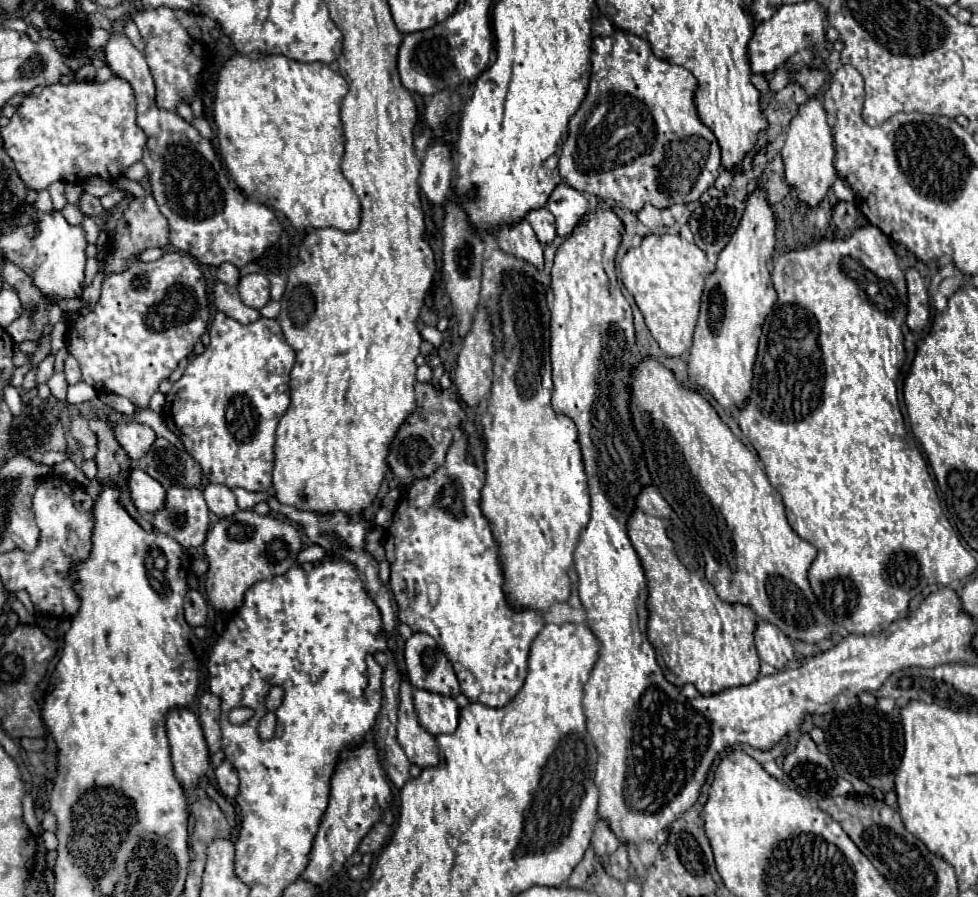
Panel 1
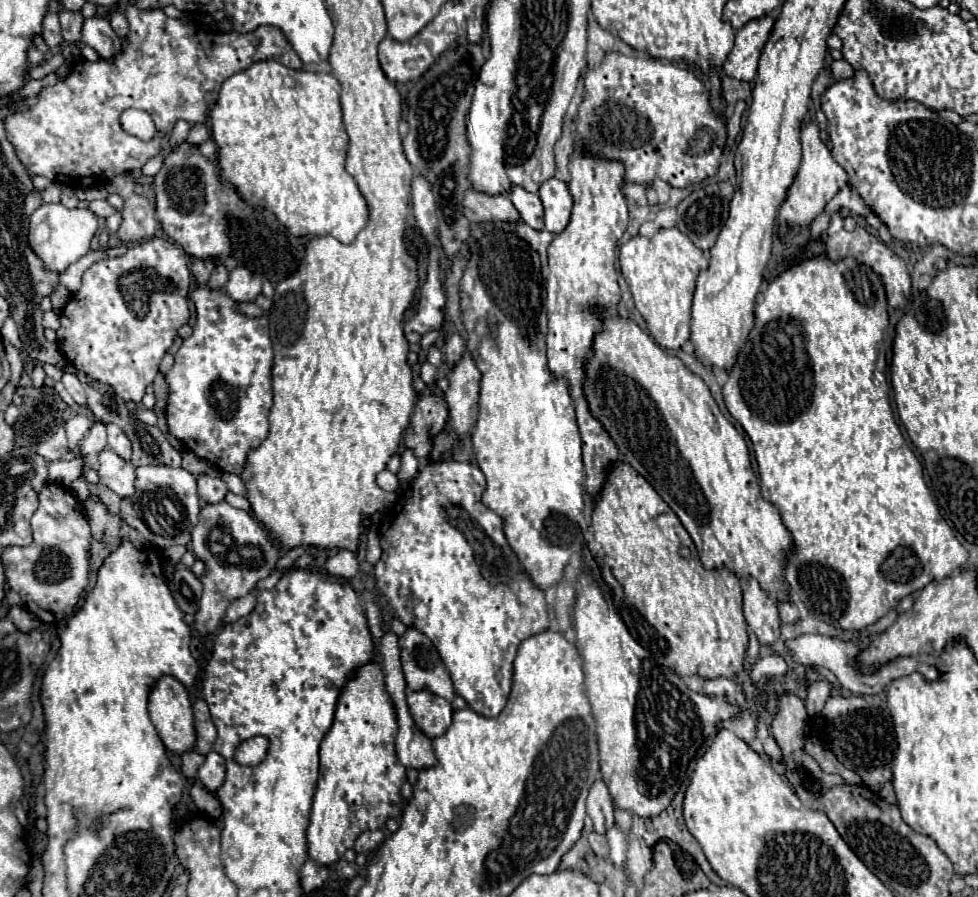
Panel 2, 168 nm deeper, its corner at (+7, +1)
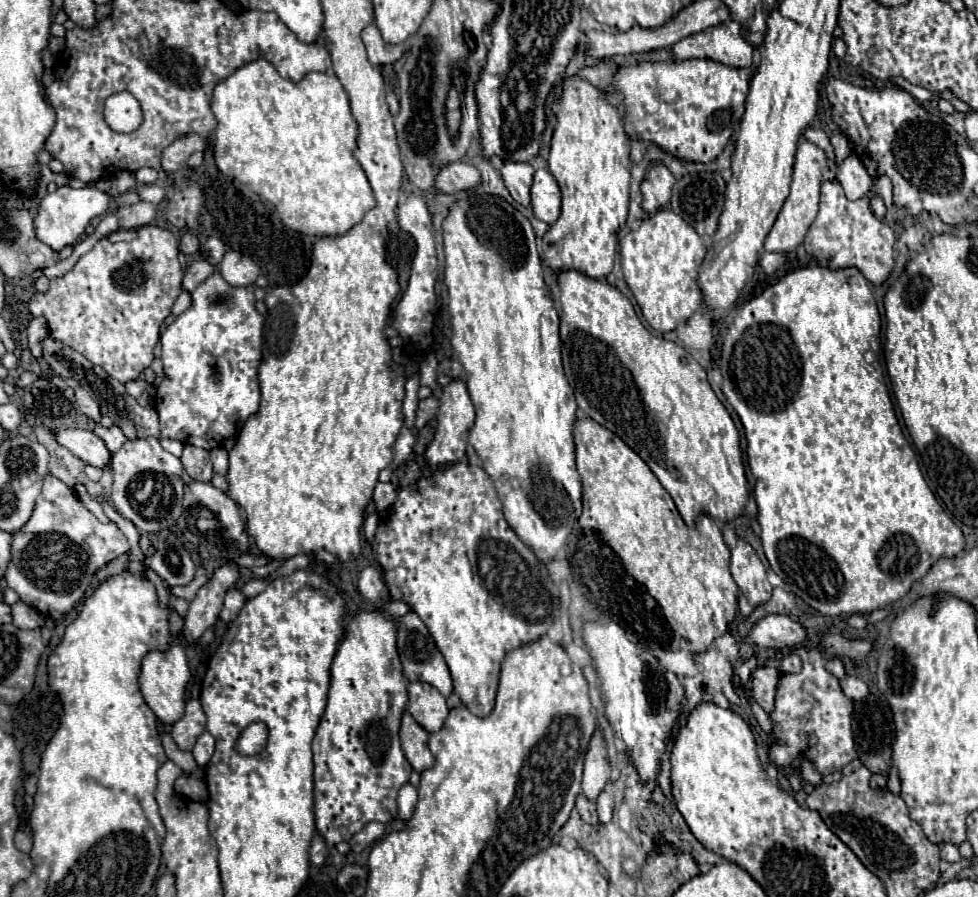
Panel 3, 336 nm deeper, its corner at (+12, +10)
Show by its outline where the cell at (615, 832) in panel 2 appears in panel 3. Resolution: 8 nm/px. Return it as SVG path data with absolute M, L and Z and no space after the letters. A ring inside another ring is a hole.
M603 791L603 793L597 797L595 805L597 805L597 813L599 813L599 823L601 823L601 825L611 823L611 819L613 819L613 805L615 805L613 795L611 795L609 791Z

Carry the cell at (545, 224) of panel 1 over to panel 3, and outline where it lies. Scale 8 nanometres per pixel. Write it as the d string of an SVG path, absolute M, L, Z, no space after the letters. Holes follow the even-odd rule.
M505 161L503 169L501 169L501 177L503 177L505 187L509 189L511 197L523 207L531 207L529 187L533 185L533 173L535 173L535 169L529 163Z

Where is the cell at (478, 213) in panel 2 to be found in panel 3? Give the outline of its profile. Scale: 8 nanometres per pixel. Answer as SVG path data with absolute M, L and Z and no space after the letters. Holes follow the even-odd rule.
M459 161L441 169L441 173L437 175L435 187L443 193L455 195L459 191L469 191L479 183L481 183L481 173L477 171L477 167Z

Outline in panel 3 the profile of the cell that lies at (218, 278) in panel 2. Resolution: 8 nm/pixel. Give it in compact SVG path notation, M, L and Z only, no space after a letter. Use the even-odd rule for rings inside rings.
M199 259L199 261L195 261L189 269L187 269L187 275L185 275L185 279L183 279L183 289L187 289L189 293L199 285L199 283L203 283L209 275L213 275L217 271L217 267L215 265L211 265L209 261L205 261L205 259Z

